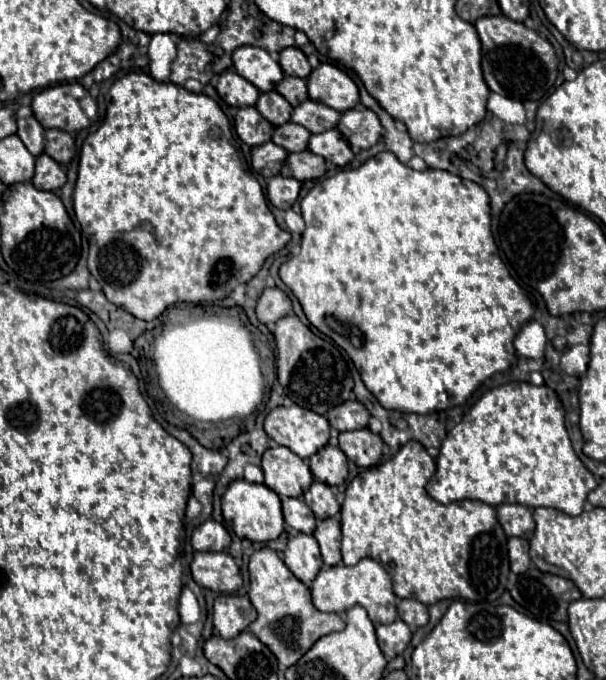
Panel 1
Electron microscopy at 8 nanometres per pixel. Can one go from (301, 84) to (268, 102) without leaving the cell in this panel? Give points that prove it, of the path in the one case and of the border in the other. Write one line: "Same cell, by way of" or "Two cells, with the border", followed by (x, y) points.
Two cells, with the border (276, 90), (294, 108)

